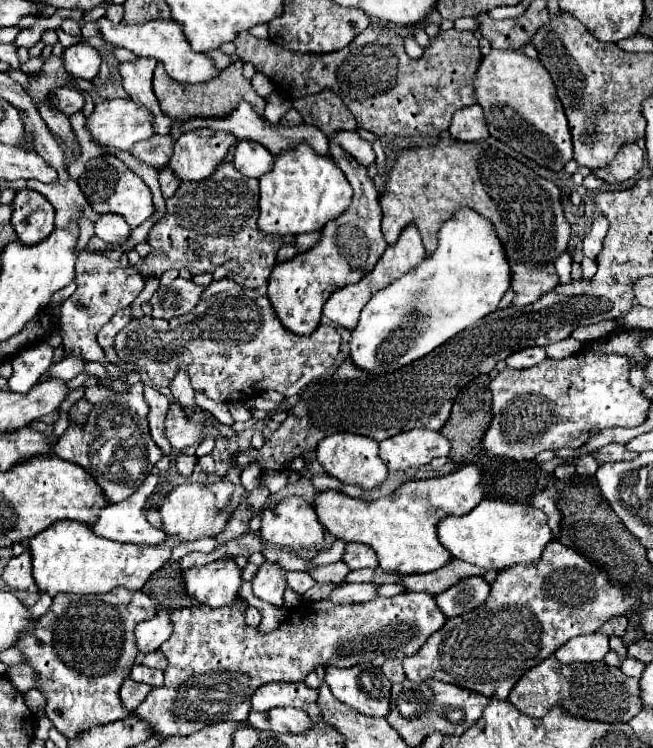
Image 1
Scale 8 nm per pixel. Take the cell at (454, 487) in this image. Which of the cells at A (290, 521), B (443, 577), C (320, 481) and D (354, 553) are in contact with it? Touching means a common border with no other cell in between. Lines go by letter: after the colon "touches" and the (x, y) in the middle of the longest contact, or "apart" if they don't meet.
A: touches (318, 519)
B: touches (427, 571)
C: touches (329, 489)
D: touches (368, 547)

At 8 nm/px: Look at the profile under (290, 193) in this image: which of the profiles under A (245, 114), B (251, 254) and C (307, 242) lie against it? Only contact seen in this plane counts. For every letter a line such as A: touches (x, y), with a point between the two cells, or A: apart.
A: touches (308, 145)
B: touches (273, 234)
C: touches (307, 232)

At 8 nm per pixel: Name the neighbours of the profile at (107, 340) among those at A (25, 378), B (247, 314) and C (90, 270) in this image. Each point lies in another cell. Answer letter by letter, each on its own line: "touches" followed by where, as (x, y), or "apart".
A: apart
B: touches (116, 350)
C: touches (102, 327)

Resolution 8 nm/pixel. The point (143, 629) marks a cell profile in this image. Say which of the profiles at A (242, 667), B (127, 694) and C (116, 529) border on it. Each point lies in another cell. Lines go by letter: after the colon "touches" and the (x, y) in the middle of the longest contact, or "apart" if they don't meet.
A: touches (170, 632)
B: apart
C: apart

